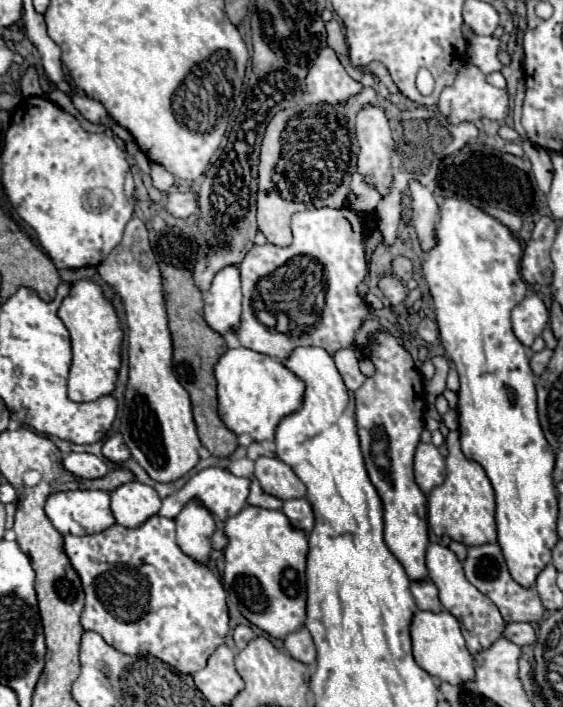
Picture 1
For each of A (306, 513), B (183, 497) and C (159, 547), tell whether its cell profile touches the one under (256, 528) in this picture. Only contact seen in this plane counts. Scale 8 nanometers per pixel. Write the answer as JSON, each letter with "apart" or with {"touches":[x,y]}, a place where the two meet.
{"A":{"touches":[292,523]},"B":{"touches":[235,514]},"C":{"touches":[223,586]}}

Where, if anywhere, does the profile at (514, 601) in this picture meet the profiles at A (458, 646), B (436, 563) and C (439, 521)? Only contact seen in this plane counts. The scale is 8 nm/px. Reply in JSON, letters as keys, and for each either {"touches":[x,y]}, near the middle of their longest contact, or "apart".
{"A":"apart","B":{"touches":[482,593]},"C":{"touches":[482,544]}}

